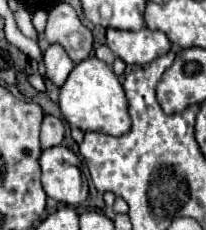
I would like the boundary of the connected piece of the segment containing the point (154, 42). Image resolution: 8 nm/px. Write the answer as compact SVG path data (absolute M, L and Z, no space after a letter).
M107 28L107 46L115 56L119 56L125 64L149 64L161 54L171 50L169 38L159 30L141 28L137 32Z

